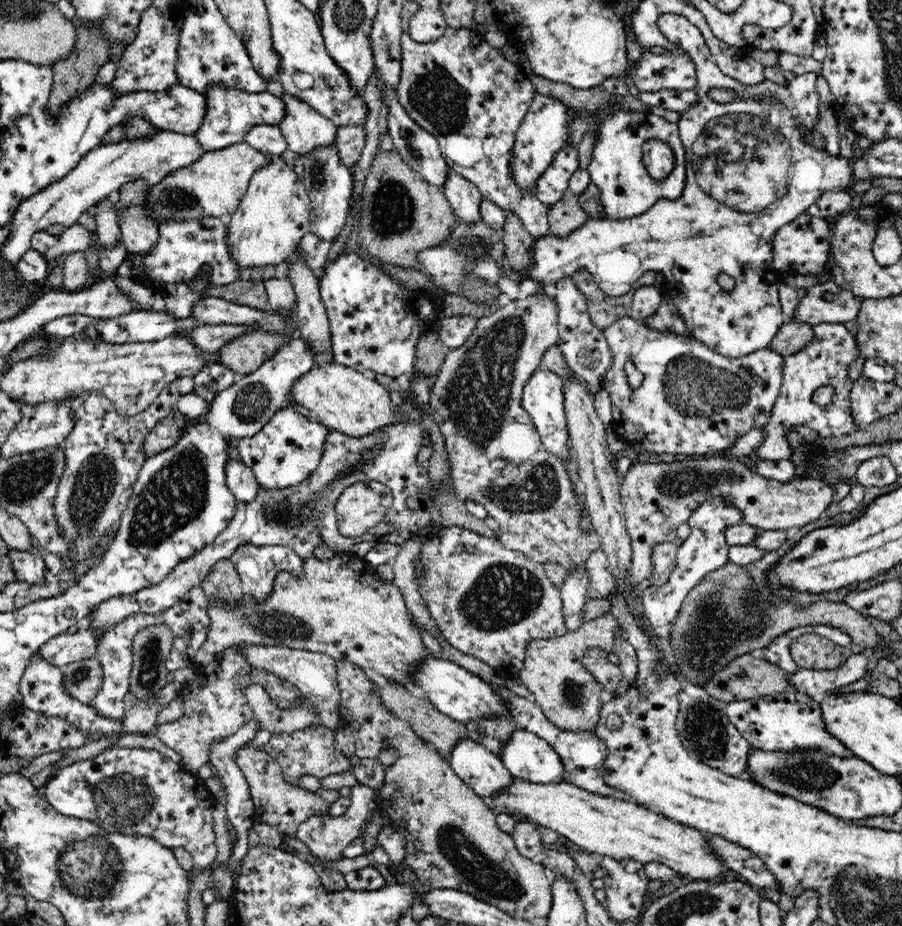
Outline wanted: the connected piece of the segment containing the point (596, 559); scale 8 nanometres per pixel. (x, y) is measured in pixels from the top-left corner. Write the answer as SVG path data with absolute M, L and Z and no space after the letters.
M602 548L594 550L588 556L585 568L589 575L589 598L605 599L617 591L614 582L615 577L612 575L607 555L603 552Z

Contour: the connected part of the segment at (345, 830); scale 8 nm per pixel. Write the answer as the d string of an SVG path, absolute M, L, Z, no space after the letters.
M356 783L351 787L352 804L348 811L340 817L328 815L317 815L308 818L298 827L296 838L306 844L310 854L316 856L318 860L328 862L338 862L342 860L342 852L361 831L361 826L365 824L367 818L377 809L377 796L375 790L361 783Z

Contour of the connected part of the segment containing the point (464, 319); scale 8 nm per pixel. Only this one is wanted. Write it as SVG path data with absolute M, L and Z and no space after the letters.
M456 315L444 317L437 322L436 332L448 350L462 346L467 338L477 328L477 318L469 315Z

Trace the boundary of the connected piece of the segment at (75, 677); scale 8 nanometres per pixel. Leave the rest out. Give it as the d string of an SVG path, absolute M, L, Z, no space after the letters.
M97 658L80 660L79 662L70 662L66 666L62 666L60 670L64 674L63 685L65 691L82 704L91 704L93 698L98 694L103 683L103 669Z

